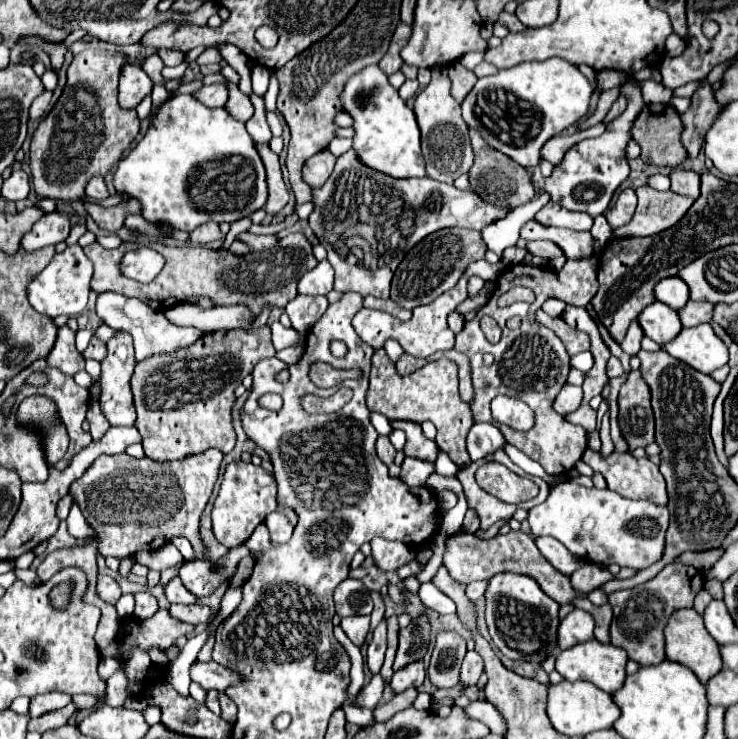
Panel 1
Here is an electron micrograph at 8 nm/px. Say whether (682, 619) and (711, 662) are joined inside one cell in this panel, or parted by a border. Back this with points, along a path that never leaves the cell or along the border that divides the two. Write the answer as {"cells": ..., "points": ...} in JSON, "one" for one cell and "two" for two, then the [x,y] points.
{"cells":"one","points":[[708,649]]}

